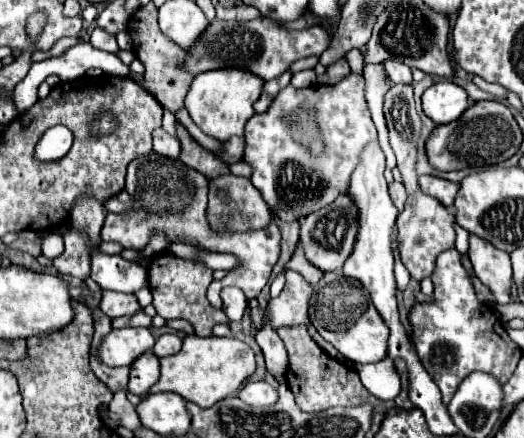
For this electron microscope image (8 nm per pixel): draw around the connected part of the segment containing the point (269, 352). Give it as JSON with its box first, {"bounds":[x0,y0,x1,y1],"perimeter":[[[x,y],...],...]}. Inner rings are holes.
{"bounds":[255,317,287,375],"perimeter":[[[263,317],[263,327],[261,327],[261,331],[257,331],[255,339],[257,339],[257,345],[263,351],[267,371],[273,373],[273,375],[275,373],[285,373],[287,351],[285,351],[285,345],[281,343],[281,337],[277,335],[277,331],[273,331],[273,327],[269,327],[269,319]]]}

